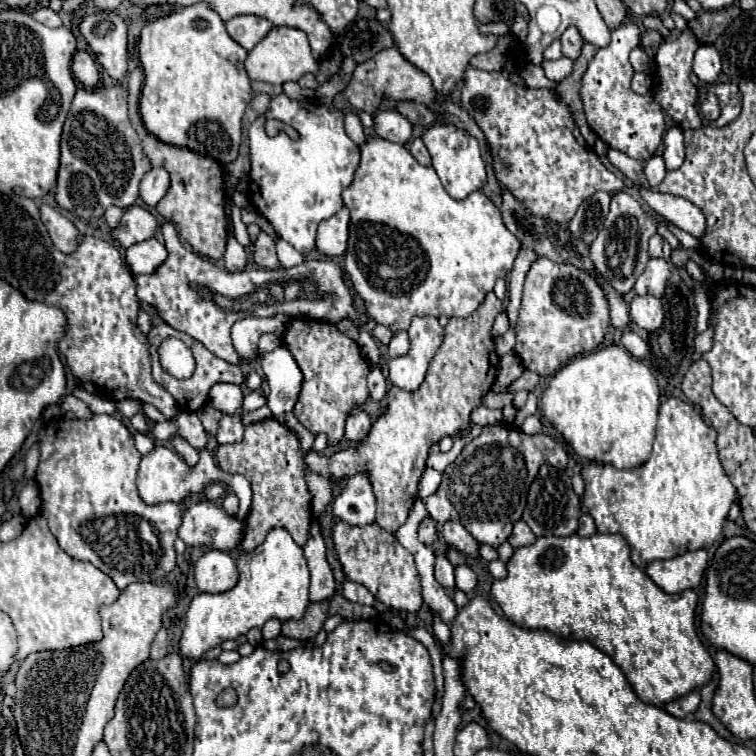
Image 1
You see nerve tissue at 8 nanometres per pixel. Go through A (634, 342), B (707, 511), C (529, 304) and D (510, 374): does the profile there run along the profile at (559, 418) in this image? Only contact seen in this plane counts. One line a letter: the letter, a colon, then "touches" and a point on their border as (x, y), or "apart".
A: touches (630, 352)
B: touches (649, 455)
C: touches (575, 357)
D: apart

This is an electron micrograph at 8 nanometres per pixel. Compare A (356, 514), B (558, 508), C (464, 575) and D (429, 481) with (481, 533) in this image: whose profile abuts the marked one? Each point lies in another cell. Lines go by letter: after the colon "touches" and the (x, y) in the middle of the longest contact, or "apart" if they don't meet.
A: apart
B: touches (534, 480)
C: apart
D: touches (436, 488)

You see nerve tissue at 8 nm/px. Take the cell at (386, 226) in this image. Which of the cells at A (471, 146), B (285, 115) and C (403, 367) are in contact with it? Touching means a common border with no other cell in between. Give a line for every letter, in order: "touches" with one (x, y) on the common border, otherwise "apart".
A: touches (447, 191)
B: touches (352, 178)
C: touches (421, 316)

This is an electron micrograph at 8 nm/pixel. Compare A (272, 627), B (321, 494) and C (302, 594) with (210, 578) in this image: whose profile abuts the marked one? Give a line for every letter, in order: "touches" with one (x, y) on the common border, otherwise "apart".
A: apart
B: apart
C: touches (227, 589)

